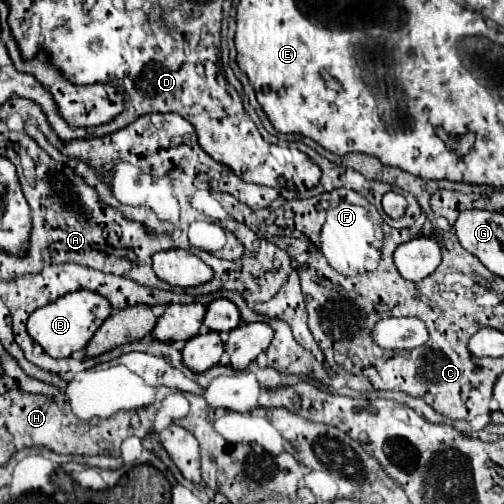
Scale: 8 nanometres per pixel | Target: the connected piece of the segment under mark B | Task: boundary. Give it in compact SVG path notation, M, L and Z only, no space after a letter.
M78 290L78 292L70 292L62 298L58 298L52 304L46 304L38 310L34 310L28 318L28 334L30 338L40 344L44 348L44 352L52 358L66 358L72 352L78 352L80 348L84 348L90 338L96 334L98 326L112 314L110 302L96 294L96 292L88 292L88 290Z

